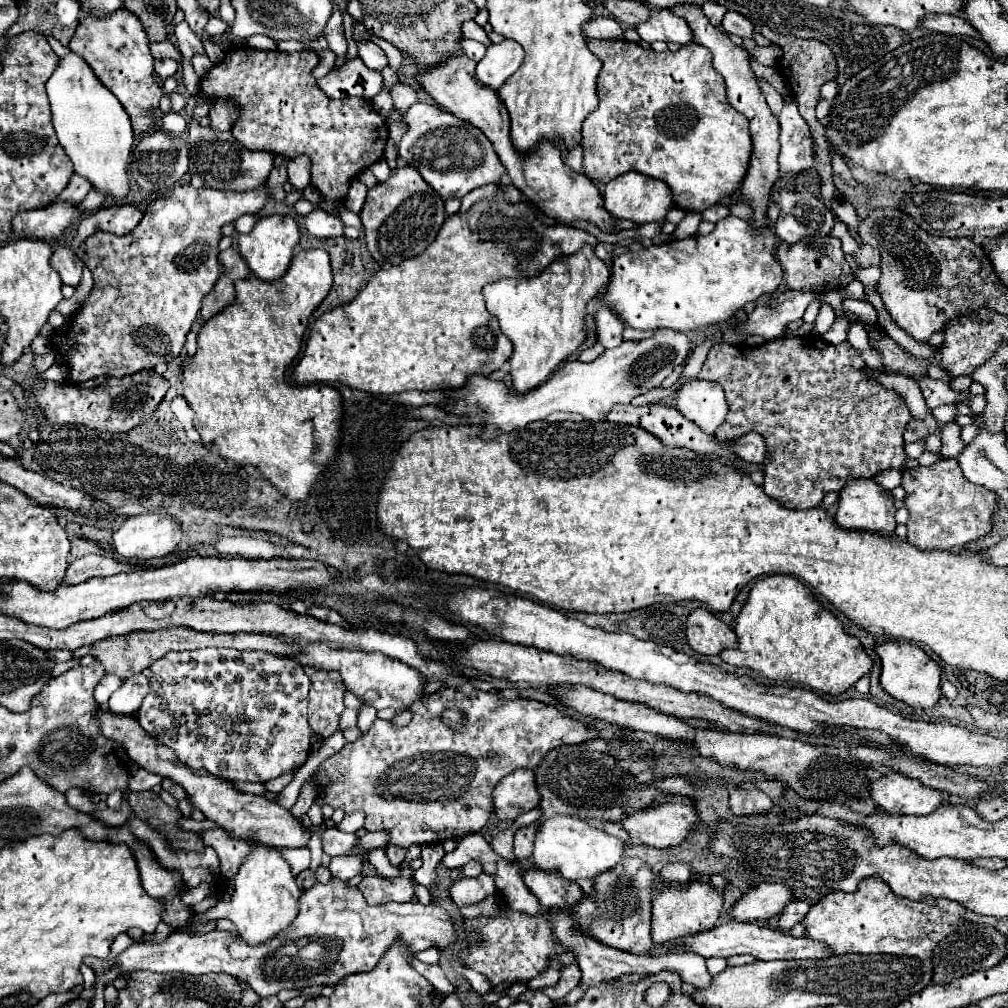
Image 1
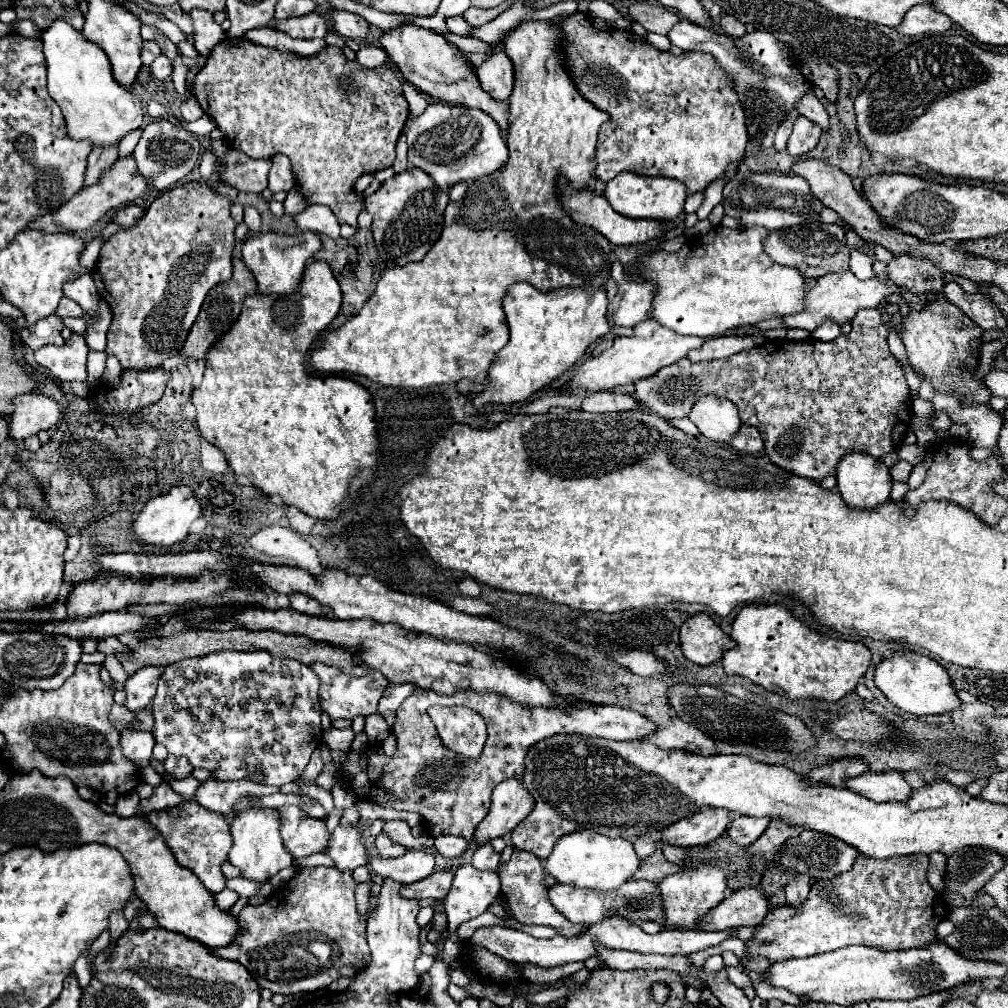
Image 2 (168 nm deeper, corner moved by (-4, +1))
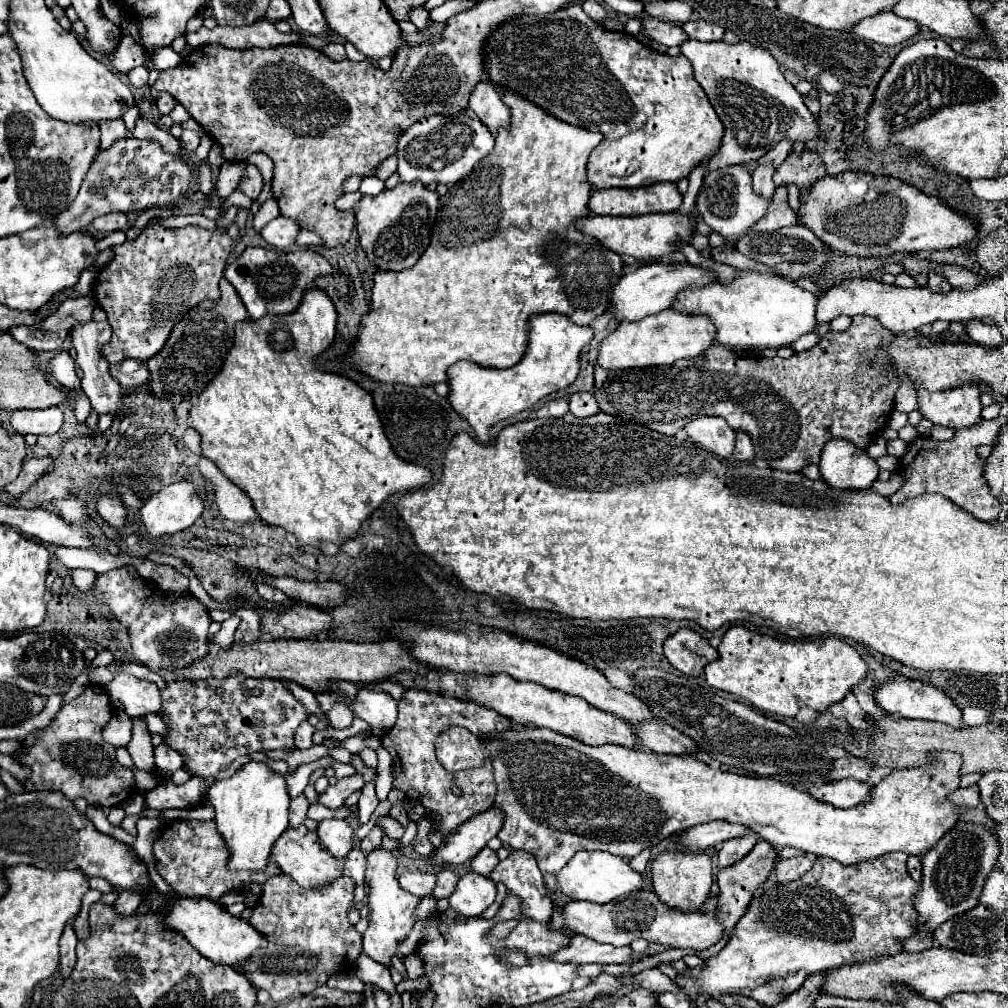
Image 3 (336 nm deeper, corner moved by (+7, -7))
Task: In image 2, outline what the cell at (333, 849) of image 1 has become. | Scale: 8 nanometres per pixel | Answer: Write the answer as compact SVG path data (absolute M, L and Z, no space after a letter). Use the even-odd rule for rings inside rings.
M408 851L396 859L384 859L380 855L370 857L370 871L380 877L394 877L402 883L416 883L436 871L434 857L426 851Z

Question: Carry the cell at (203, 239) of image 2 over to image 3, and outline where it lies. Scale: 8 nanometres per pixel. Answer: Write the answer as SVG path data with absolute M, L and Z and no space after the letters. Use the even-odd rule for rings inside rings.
M153 217L137 239L111 247L113 259L97 271L97 277L91 289L95 303L107 313L107 321L113 329L111 341L105 343L101 349L107 363L115 365L125 359L149 361L155 353L159 353L159 349L163 349L171 329L181 321L181 317L189 309L193 309L203 299L217 299L219 279L223 277L223 269L227 265L231 245L233 245L233 239L225 235L225 231L221 229L209 231L195 225L189 225L183 229L171 229L171 227L163 227L159 217Z

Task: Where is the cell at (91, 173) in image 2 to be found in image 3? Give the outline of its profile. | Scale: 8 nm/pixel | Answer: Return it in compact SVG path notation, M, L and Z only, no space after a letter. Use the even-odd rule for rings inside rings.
M105 121L99 125L101 129L101 145L99 145L99 153L103 149L109 149L115 141L127 137L127 129L125 129L125 123L123 121Z

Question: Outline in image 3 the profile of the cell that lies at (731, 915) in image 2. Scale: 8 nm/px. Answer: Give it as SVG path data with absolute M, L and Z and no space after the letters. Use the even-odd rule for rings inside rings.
M653 891L627 893L627 897L619 897L609 901L607 905L595 905L591 901L569 901L561 907L565 929L573 935L585 935L599 943L611 943L615 947L631 945L633 939L641 937L645 941L679 947L679 949L707 949L721 941L725 929L723 921L719 921L717 913L683 913L669 911Z

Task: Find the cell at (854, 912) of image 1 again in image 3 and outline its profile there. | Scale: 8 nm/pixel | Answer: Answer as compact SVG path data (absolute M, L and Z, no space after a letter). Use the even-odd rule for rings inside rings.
M903 852L887 853L873 861L863 861L851 867L835 859L817 857L813 869L801 879L789 885L775 885L765 895L753 897L747 913L735 925L731 939L721 949L721 953L711 957L703 969L687 969L683 979L679 979L679 985L691 993L743 993L759 1003L765 1003L767 1007L773 1007L783 999L783 995L797 991L813 973L827 971L843 963L901 953L903 939L909 939L915 933L915 917L919 915L915 913L913 899L921 889L921 885L909 877L907 857L909 855Z

